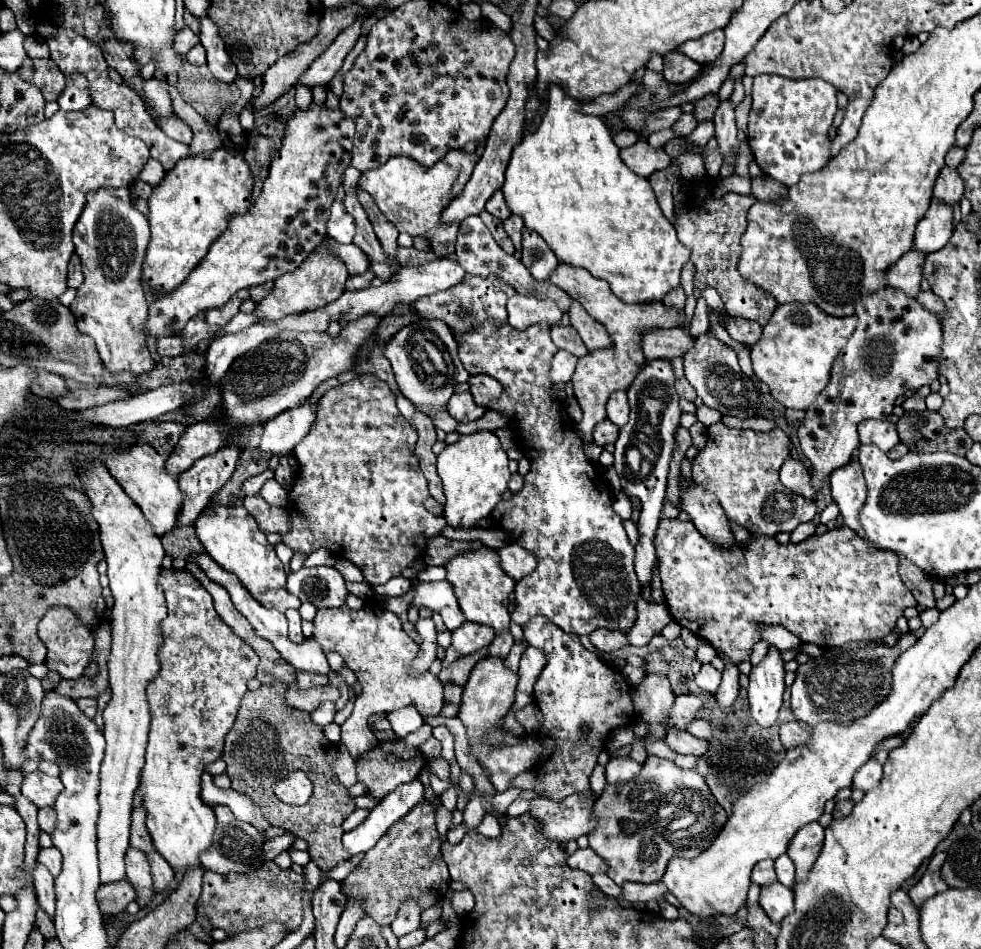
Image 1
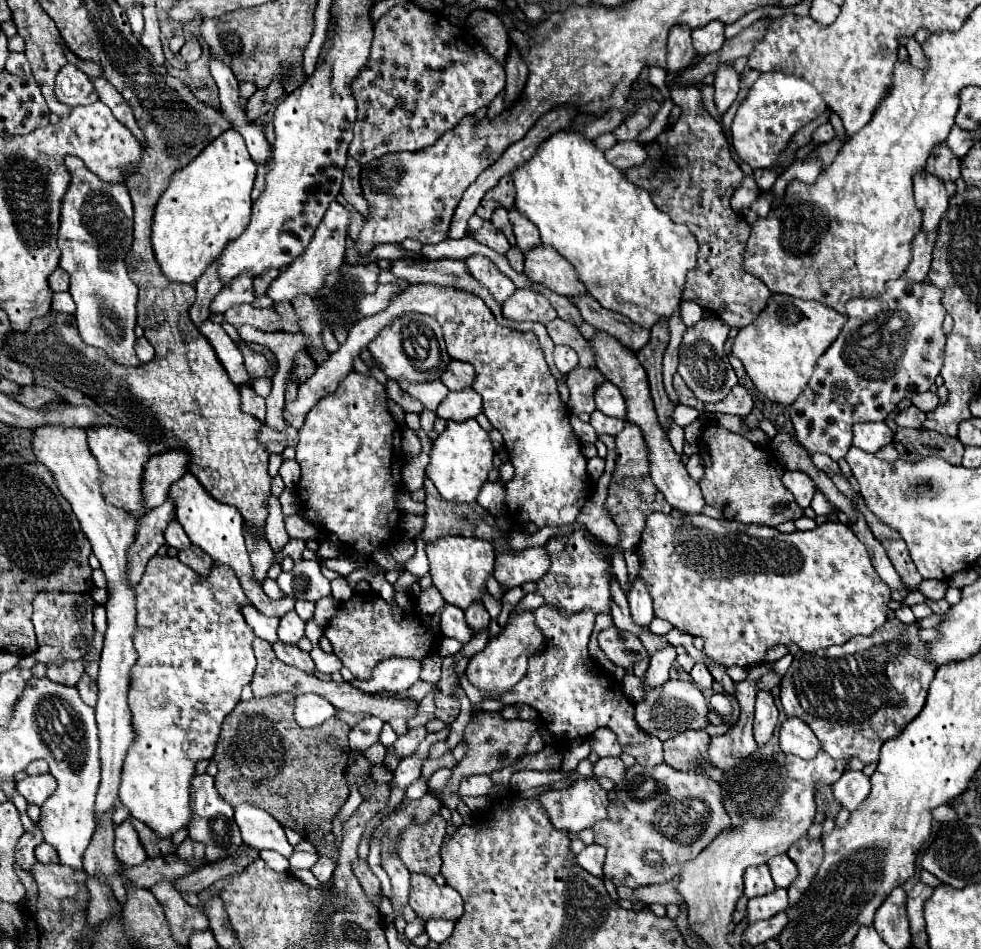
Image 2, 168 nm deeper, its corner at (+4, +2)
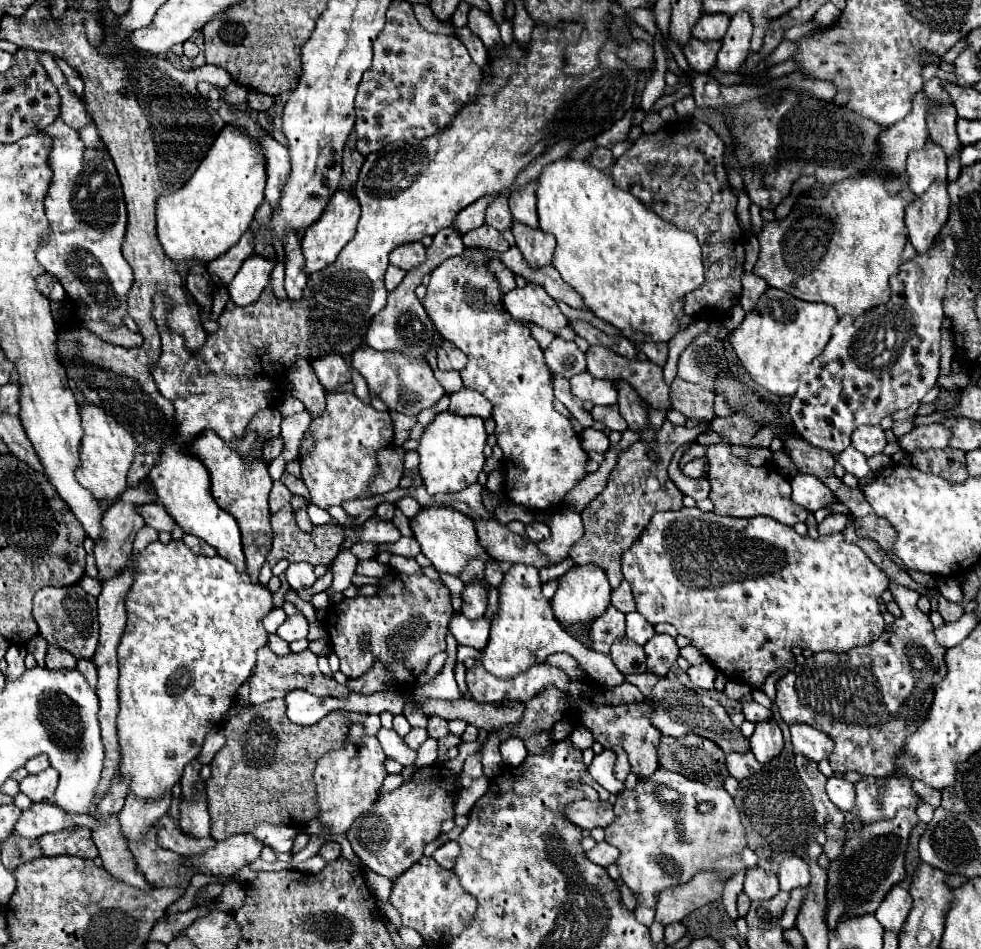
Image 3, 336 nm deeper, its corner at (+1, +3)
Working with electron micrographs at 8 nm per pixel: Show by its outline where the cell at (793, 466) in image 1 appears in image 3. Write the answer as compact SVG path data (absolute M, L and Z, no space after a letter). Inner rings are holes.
M798 473L790 481L790 485L792 485L792 501L806 507L812 513L836 503L834 493L830 493L830 489L818 477Z

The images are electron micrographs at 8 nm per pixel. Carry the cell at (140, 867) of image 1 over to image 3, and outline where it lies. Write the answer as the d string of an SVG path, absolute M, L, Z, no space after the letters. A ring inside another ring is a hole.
M130 791L124 809L118 813L124 837L126 839L142 837L152 823L156 823L162 815L166 815L170 801L172 801L172 793L164 793L164 799L160 801L140 801Z

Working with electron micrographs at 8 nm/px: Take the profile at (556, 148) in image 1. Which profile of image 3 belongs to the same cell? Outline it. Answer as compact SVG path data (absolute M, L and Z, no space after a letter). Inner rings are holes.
M558 159L542 169L538 177L538 217L540 229L554 233L558 245L552 265L572 289L582 295L584 305L602 321L614 325L632 343L670 341L684 315L684 297L704 283L702 253L696 235L666 223L634 195L614 187L612 177L588 161Z

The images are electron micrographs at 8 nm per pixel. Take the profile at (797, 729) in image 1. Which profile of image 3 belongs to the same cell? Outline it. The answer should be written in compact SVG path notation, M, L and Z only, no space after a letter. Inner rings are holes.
M796 723L790 727L790 731L792 731L794 753L802 753L812 761L822 761L834 751L834 741L826 733L810 725Z

